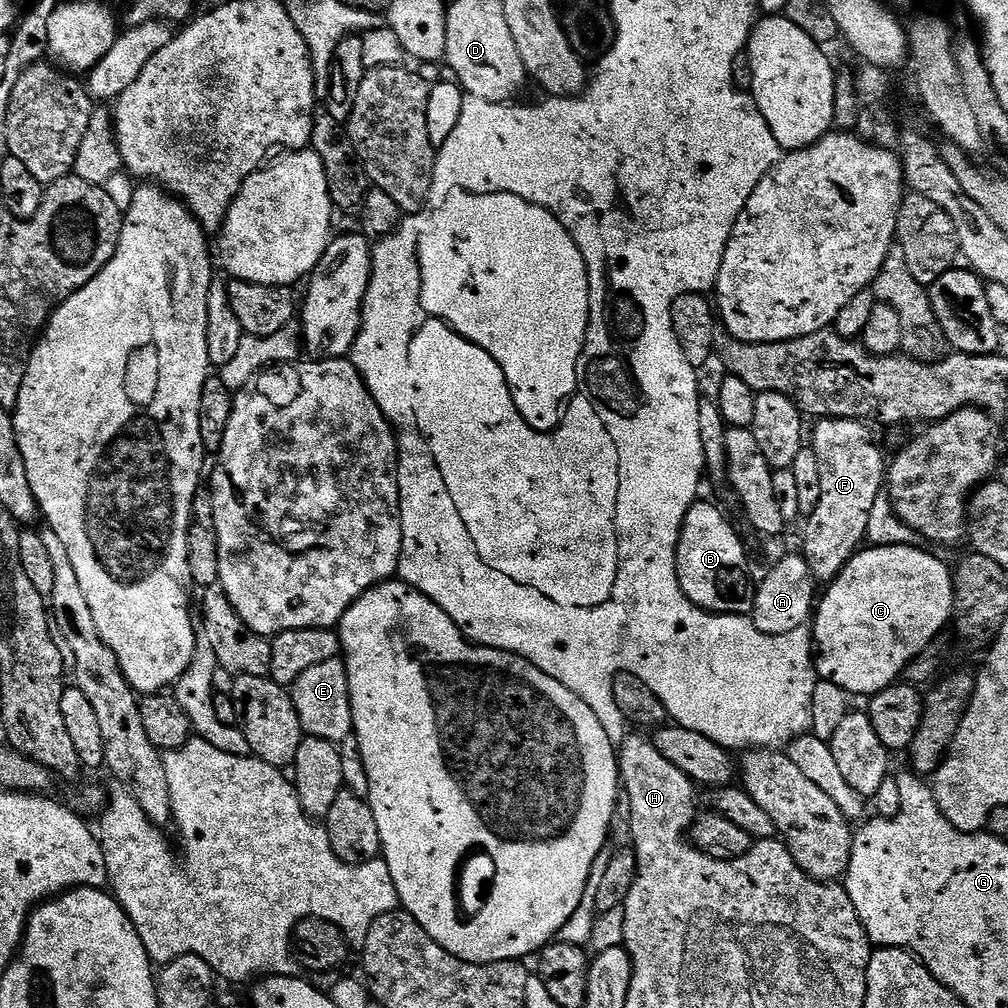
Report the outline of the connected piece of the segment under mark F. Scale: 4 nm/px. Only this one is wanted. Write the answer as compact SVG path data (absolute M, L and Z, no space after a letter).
M820 418L815 421L816 429L811 429L810 447L817 456L820 467L820 484L822 498L807 513L808 525L804 528L804 549L802 555L810 566L812 579L835 581L836 575L844 571L848 561L856 555L858 549L865 543L867 534L867 520L870 518L874 498L882 491L886 484L886 459L884 452L872 441L872 432L865 421L860 418Z

